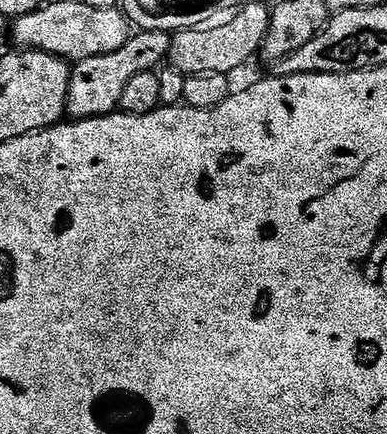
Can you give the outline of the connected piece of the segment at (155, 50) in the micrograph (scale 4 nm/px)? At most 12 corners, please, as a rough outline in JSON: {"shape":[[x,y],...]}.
{"shape":[[140,31],[72,67],[67,114],[113,114],[126,81],[156,71],[169,32]]}

